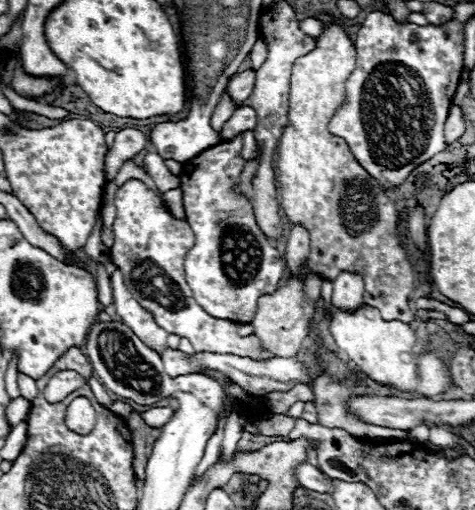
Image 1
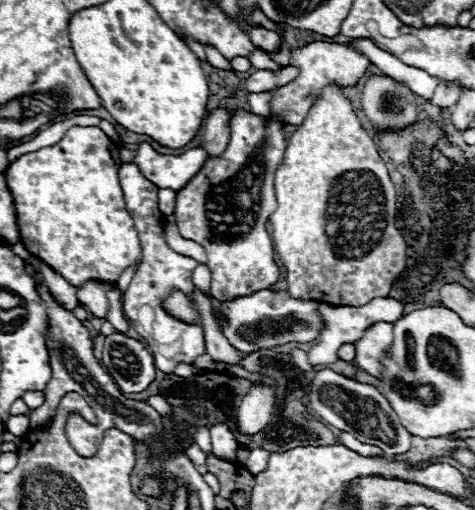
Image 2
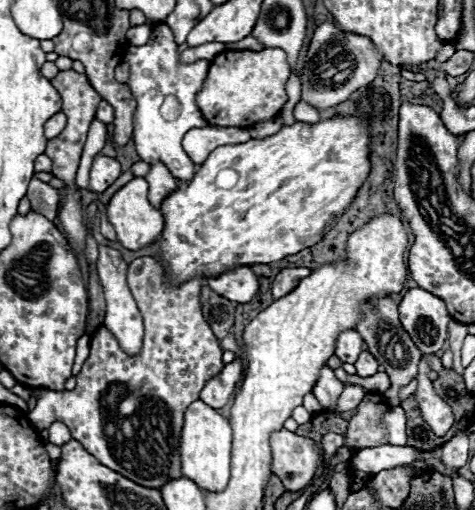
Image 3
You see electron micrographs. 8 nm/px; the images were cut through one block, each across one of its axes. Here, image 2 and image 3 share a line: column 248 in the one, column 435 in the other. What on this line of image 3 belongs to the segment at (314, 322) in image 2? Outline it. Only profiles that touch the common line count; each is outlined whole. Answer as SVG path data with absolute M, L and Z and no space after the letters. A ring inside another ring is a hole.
M412 288L404 294L398 312L404 330L424 354L434 354L442 348L448 336L446 326L452 320L442 298L428 290Z

